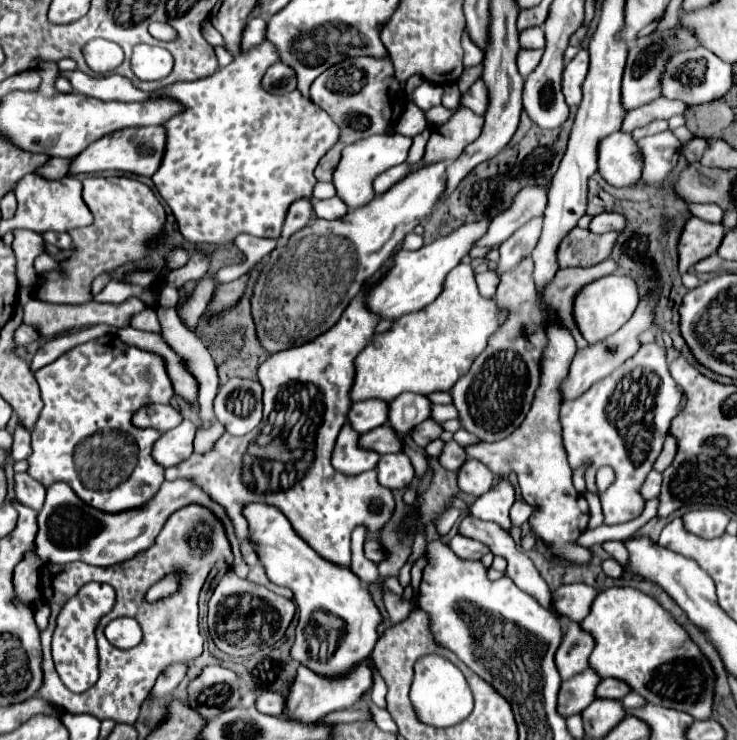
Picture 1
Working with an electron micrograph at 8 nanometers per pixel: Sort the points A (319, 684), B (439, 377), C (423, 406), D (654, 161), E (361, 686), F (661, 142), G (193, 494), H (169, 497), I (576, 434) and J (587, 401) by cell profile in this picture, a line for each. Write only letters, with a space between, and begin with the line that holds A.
A E
B
C
D F
G H
I J

